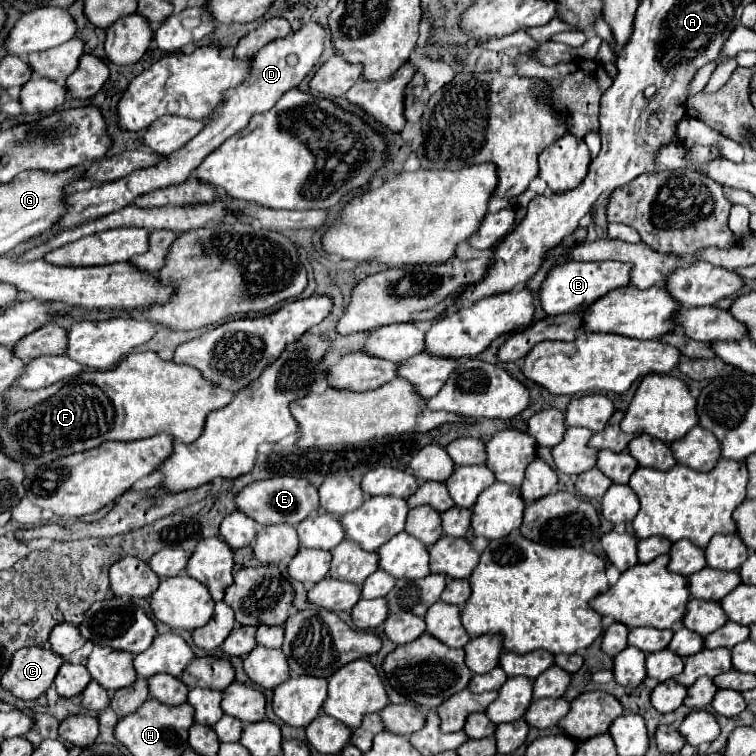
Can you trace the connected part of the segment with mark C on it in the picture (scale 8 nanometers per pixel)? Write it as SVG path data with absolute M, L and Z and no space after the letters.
M25 647L13 655L7 673L1 677L1 685L19 699L37 699L45 693L63 665L63 659L51 649Z

